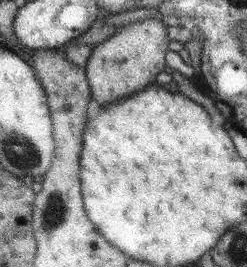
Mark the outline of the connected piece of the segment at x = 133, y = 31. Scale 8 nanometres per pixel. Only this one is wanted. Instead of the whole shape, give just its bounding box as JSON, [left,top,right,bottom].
[85,17,170,107]

